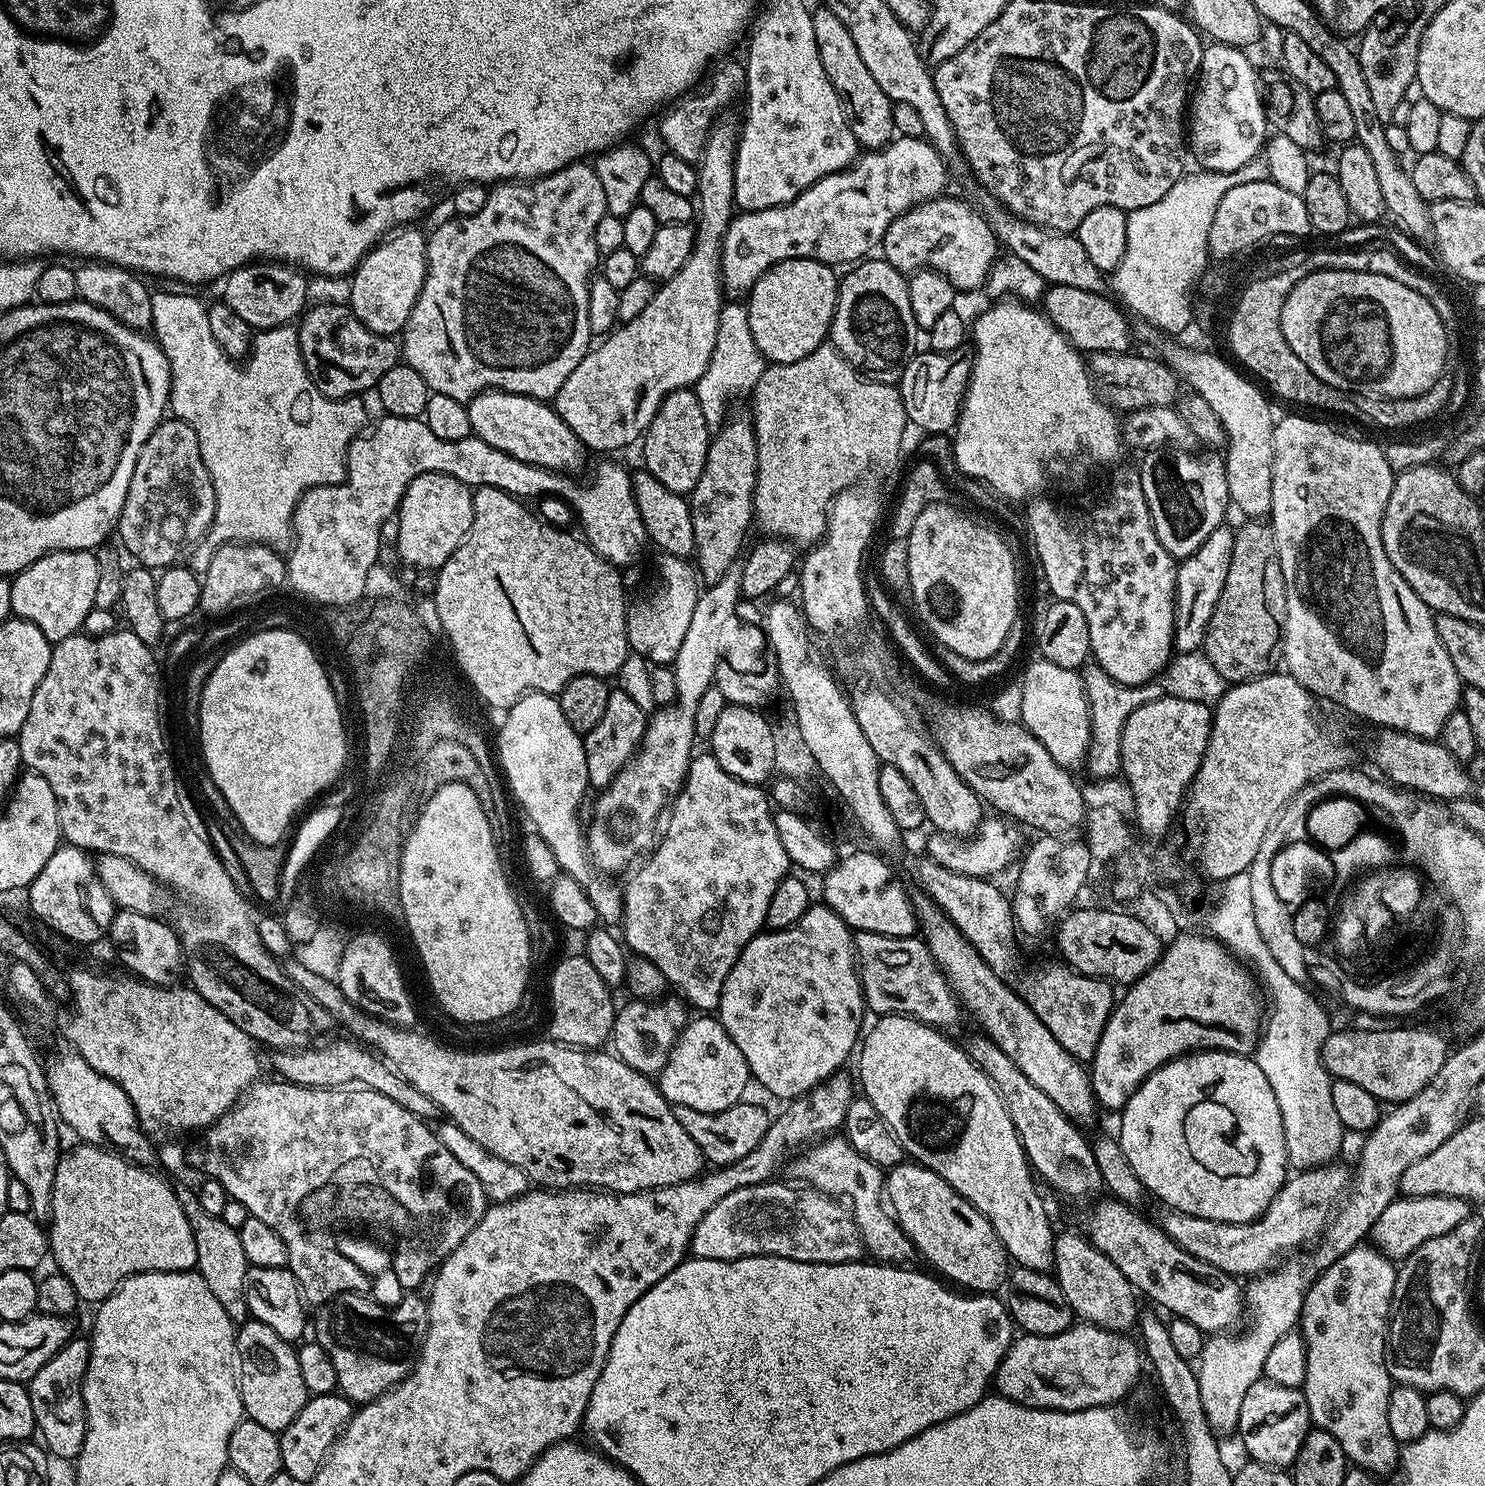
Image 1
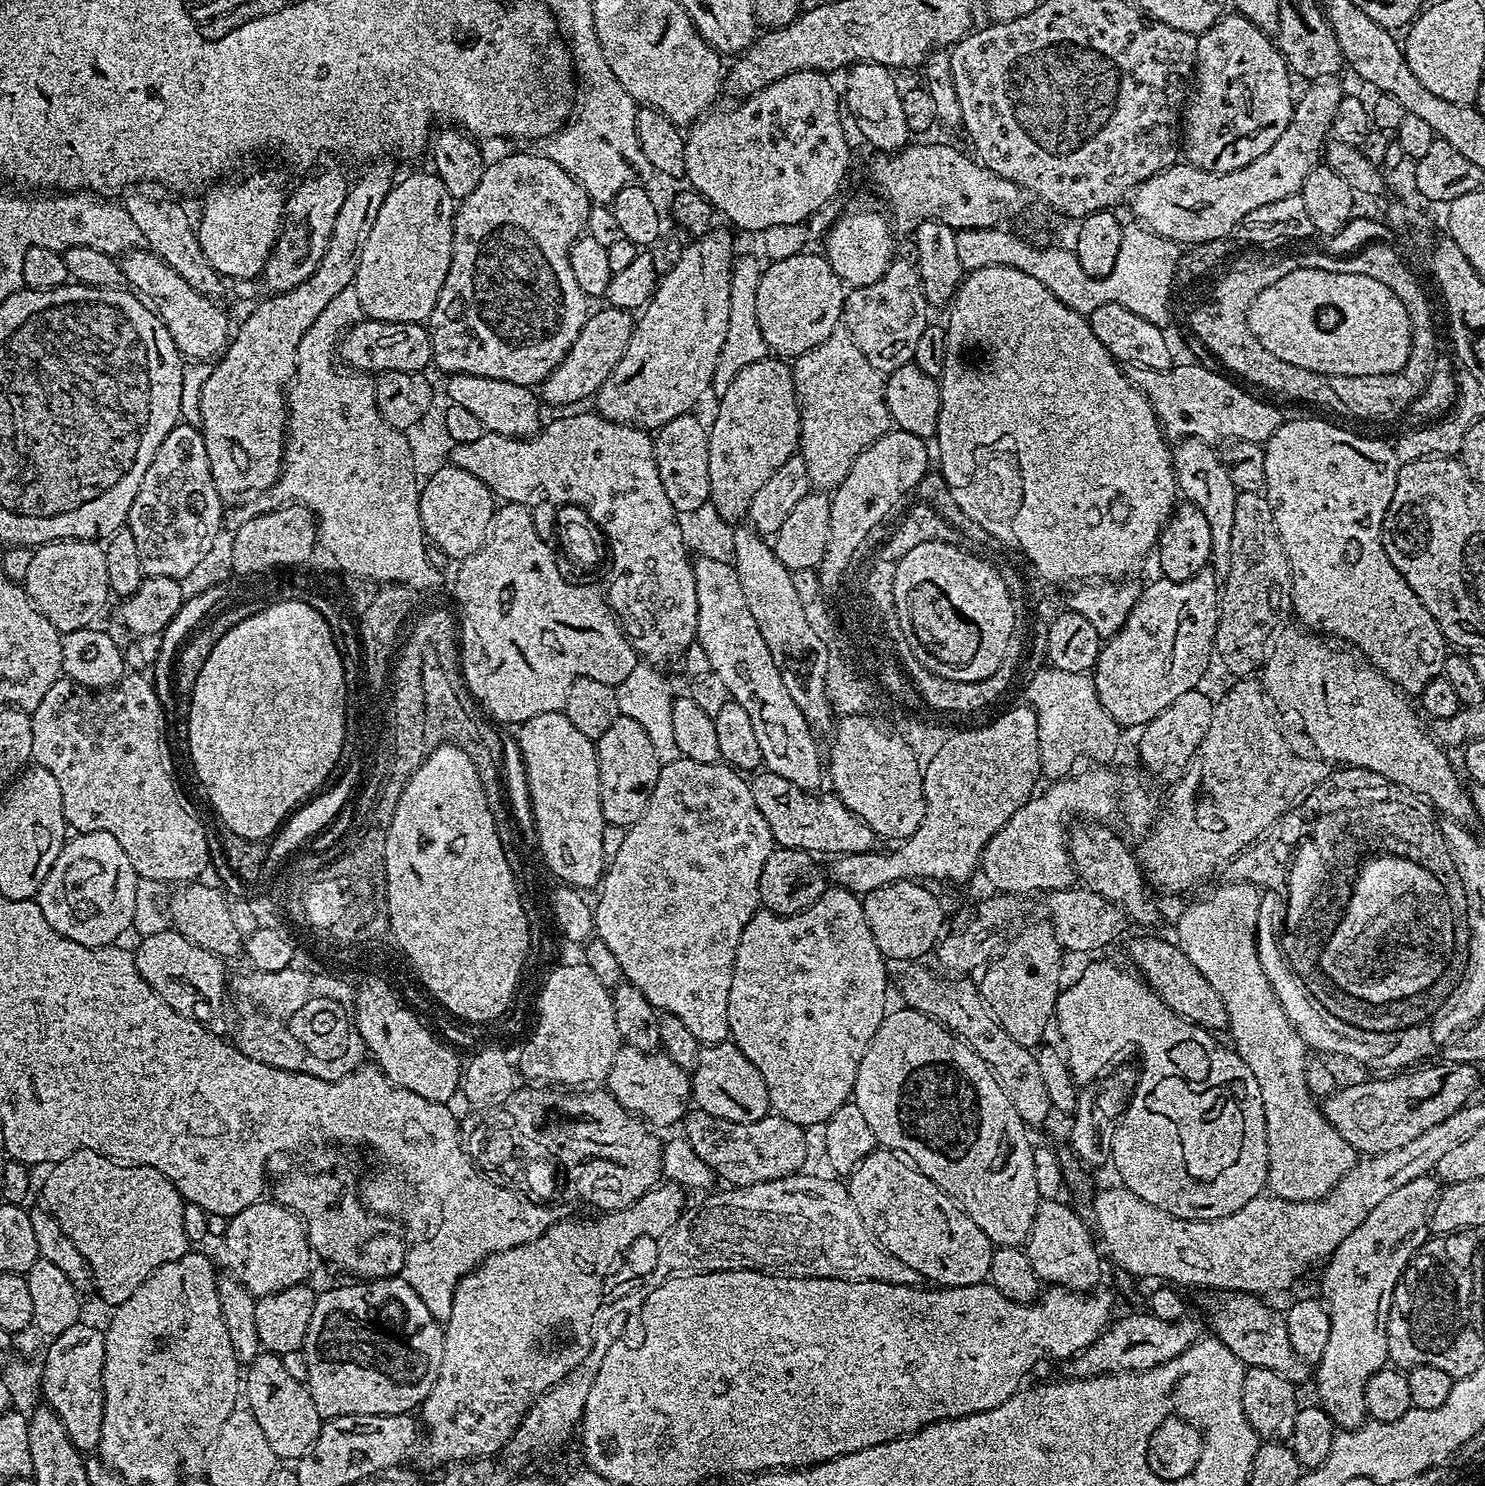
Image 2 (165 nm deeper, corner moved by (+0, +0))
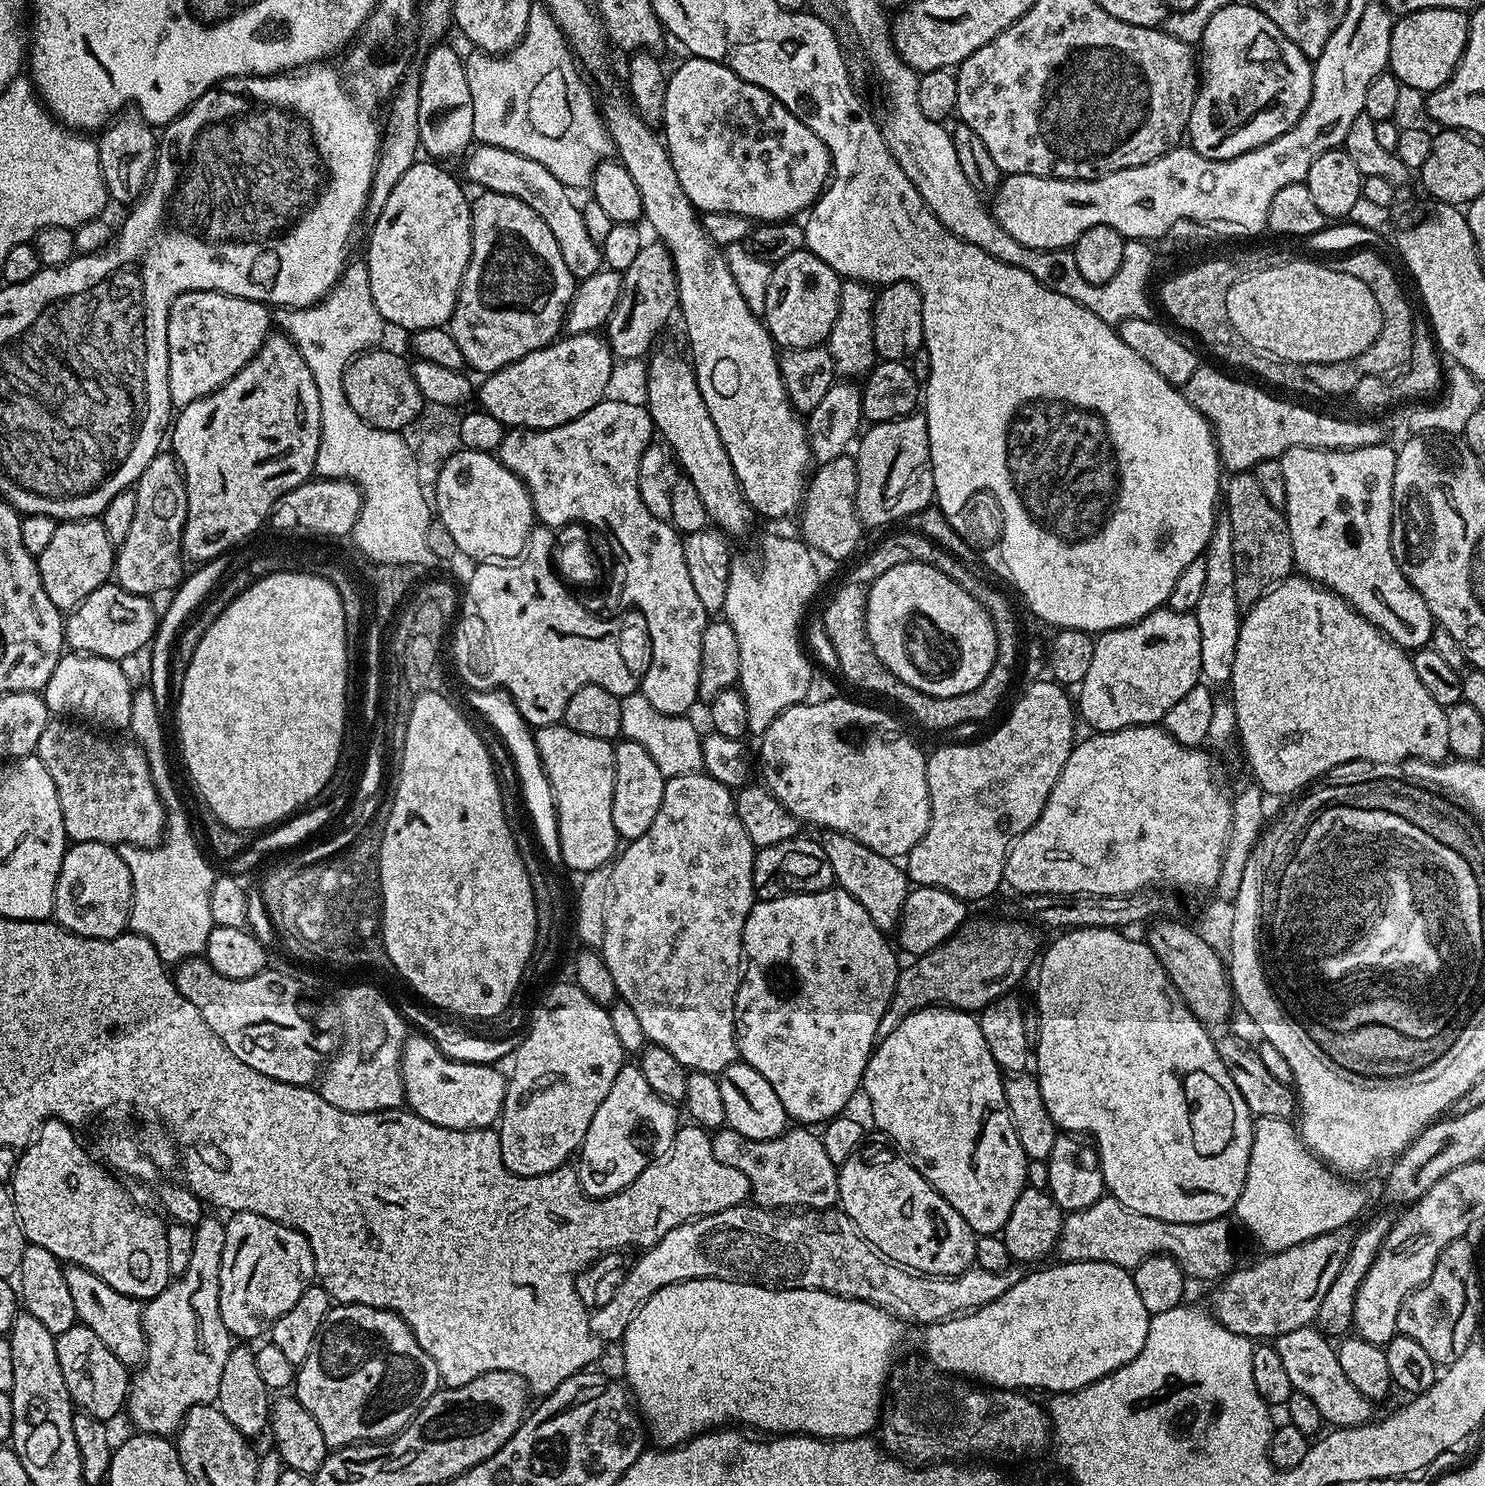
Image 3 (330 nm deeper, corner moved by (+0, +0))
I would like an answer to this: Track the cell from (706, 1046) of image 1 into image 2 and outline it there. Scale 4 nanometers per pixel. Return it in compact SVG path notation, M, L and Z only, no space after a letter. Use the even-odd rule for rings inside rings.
M731 1042L701 1047L696 1067L691 1069L692 1100L699 1111L726 1118L730 1122L758 1122L769 1115L770 1105L762 1074Z

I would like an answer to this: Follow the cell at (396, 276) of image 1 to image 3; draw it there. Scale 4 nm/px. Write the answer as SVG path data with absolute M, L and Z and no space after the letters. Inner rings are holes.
M423 162L412 164L410 170L406 170L406 174L402 174L402 178L398 178L398 186L394 186L394 190L390 190L390 198L386 198L386 206L382 206L382 214L378 214L371 221L372 233L368 236L366 263L370 274L370 294L374 294L374 306L378 306L378 314L382 314L382 318L391 327L393 324L396 328L408 328L409 333L427 328L443 328L451 321L456 299L462 286L462 278L466 274L466 266L470 262L470 250L472 249L472 205L469 197L464 197L459 182L446 169L439 168L441 166L439 163L428 163L430 164L423 164Z

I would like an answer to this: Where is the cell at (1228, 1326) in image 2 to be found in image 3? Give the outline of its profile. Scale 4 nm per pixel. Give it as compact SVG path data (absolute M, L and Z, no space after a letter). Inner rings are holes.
M1309 1326L1290 1330L1290 1334L1275 1337L1274 1347L1278 1350L1278 1358L1282 1358L1282 1367L1286 1369L1293 1389L1306 1394L1306 1398L1311 1398L1329 1425L1332 1423L1336 1428L1353 1428L1373 1419L1373 1401L1360 1396L1358 1390L1354 1390L1350 1378L1346 1378L1342 1365L1338 1363L1333 1341L1319 1328Z

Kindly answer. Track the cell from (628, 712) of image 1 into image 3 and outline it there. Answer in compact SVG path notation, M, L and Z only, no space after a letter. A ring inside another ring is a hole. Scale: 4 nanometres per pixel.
M621 739L615 745L612 817L614 830L621 841L637 840L650 830L650 822L654 822L654 814L658 814L658 806L662 806L665 779L654 758L650 758L649 752L638 746L638 742Z

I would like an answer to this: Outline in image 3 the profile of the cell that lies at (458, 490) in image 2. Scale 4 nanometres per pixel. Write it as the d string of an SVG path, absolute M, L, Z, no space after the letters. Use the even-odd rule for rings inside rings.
M461 447L441 467L437 478L435 519L450 530L456 550L468 554L477 562L512 562L525 551L528 533L534 527L532 499L528 488L493 453Z

